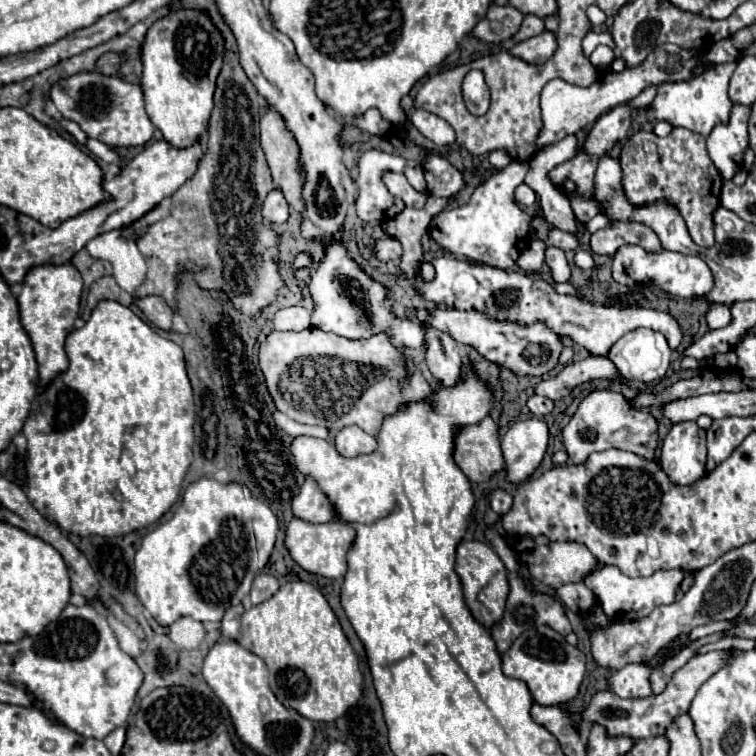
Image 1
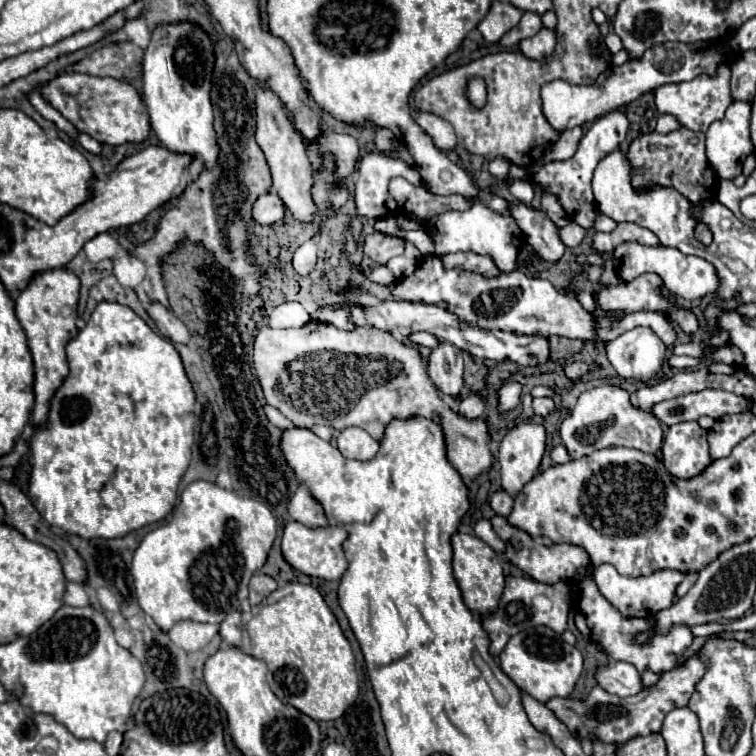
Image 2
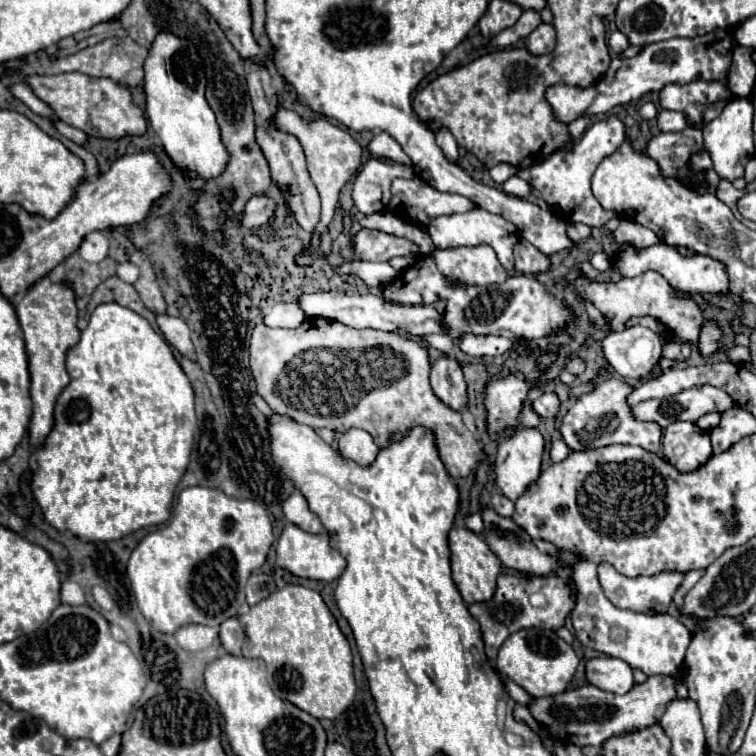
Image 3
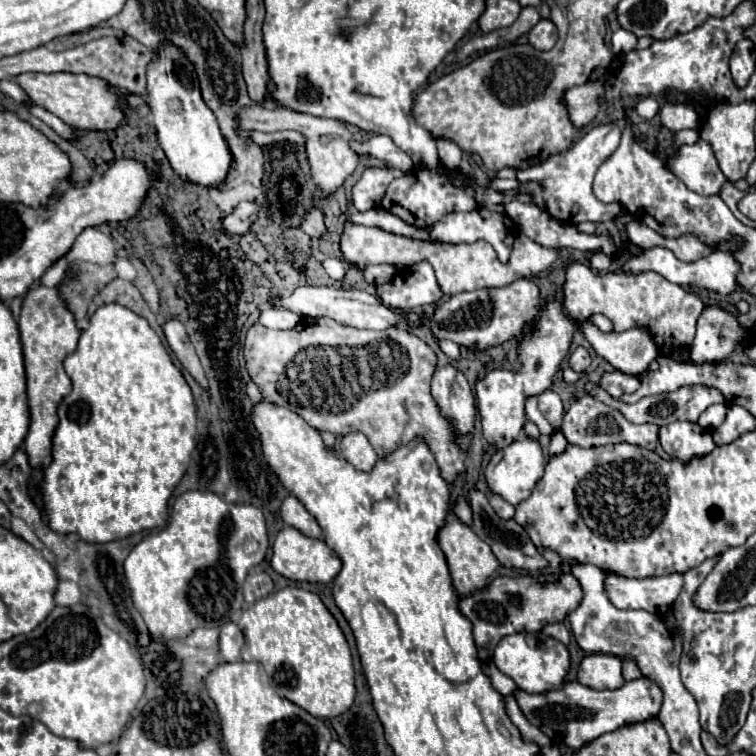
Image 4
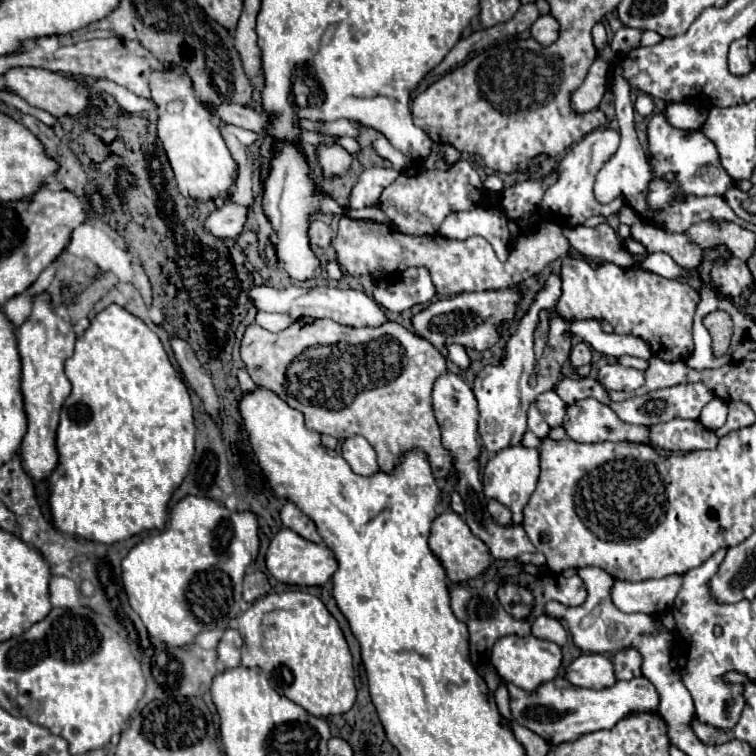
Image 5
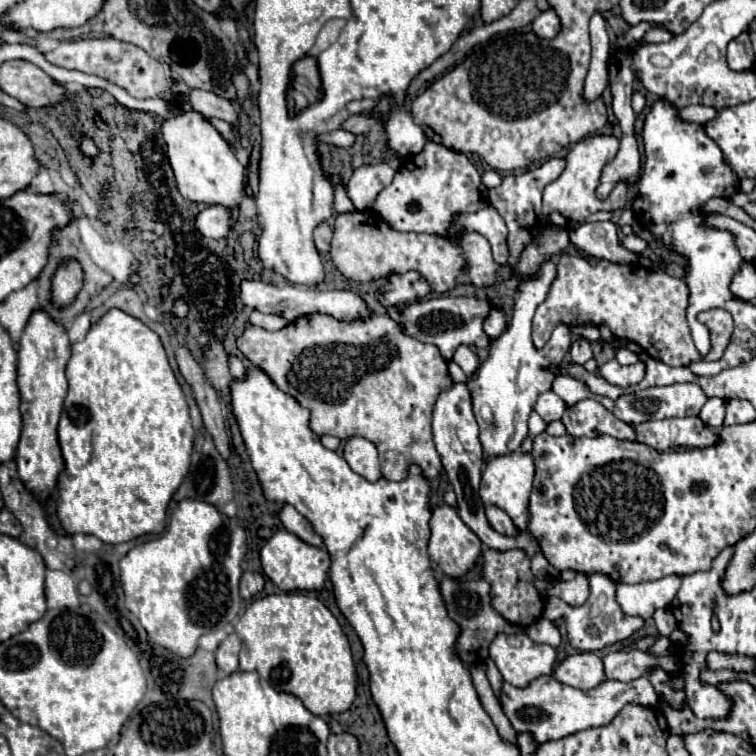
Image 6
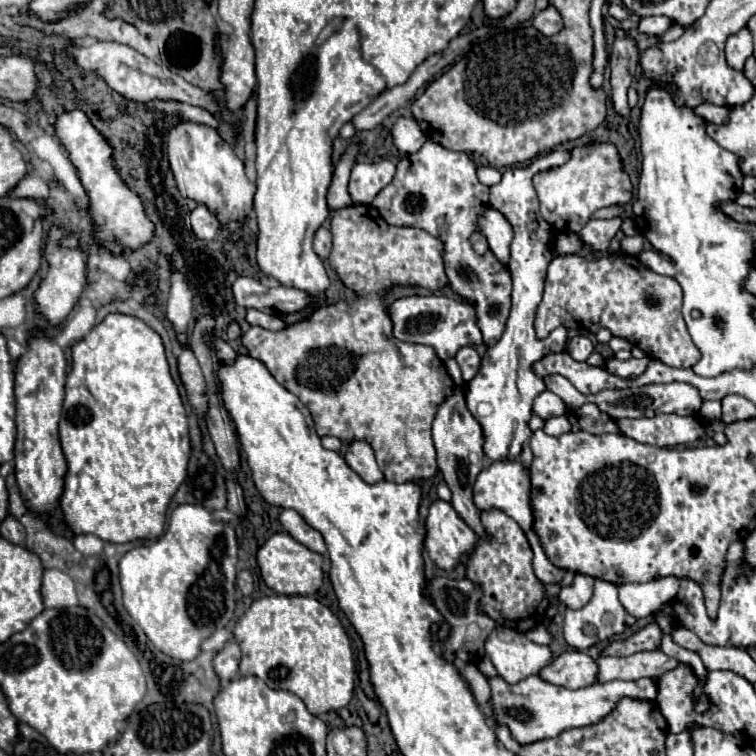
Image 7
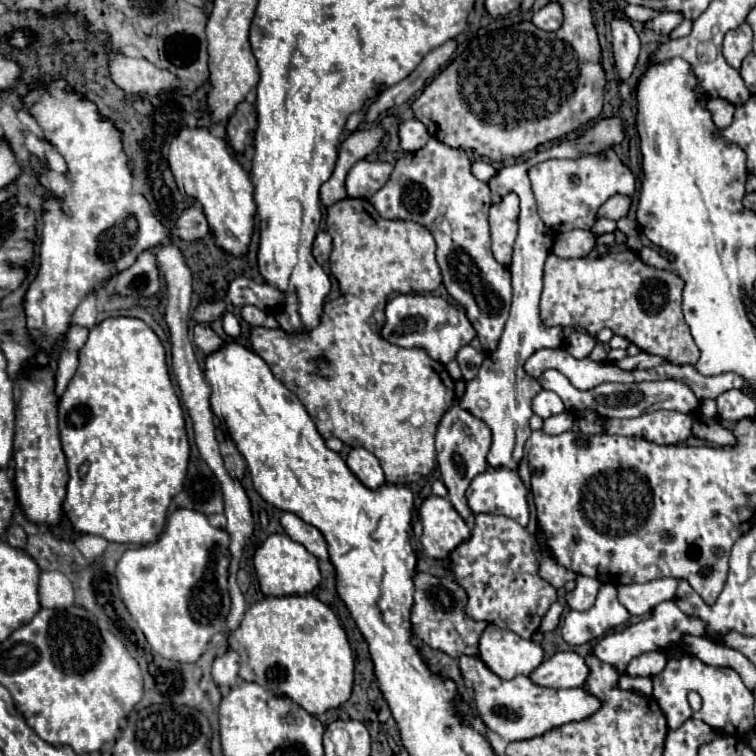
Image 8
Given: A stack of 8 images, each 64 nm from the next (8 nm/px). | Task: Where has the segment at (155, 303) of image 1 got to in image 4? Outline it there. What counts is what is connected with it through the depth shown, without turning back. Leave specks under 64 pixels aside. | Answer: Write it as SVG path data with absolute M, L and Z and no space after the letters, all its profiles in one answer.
M168 320L164 324L164 334L166 334L166 340L168 340L172 352L180 360L180 364L192 374L192 378L196 380L198 386L208 390L208 378L206 378L206 374L204 374L204 370L200 366L200 360L198 360L198 356L194 352L194 346L190 344L182 324L178 324L178 320Z

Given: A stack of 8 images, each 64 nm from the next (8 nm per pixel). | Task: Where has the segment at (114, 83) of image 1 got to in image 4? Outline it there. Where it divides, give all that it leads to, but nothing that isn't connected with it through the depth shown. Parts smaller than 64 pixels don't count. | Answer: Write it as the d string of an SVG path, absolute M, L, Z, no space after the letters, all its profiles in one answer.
M24 72L14 76L16 84L26 92L32 104L46 108L56 114L62 122L74 128L94 128L94 130L114 130L124 122L124 114L120 110L120 94L110 88L100 78L90 78L86 74L40 74L40 72Z

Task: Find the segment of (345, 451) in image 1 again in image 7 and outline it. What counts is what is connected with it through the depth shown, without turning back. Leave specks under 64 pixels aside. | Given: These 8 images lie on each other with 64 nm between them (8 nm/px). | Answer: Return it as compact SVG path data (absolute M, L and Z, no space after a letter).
M352 442L350 450L346 452L346 462L366 484L376 484L384 480L384 474L376 464L374 452L366 442Z

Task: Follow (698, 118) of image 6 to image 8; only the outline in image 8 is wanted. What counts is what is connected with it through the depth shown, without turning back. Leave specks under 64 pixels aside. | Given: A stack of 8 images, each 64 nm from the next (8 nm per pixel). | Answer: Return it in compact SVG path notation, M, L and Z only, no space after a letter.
M712 98L710 104L708 104L712 116L714 116L714 122L720 126L720 128L728 128L732 124L732 118L734 118L734 104L724 100L724 98Z

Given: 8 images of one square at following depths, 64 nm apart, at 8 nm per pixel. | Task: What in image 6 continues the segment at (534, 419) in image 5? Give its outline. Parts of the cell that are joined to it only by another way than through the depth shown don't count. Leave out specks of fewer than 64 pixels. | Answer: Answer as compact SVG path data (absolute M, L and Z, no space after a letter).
M532 411L528 420L528 429L530 436L536 436L546 430L546 422L535 411Z

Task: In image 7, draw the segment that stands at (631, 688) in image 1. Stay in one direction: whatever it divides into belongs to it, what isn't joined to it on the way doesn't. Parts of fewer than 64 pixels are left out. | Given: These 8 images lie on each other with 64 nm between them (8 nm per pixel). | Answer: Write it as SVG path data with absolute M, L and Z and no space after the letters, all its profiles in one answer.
M572 650L546 664L538 676L554 686L564 686L570 690L584 688L596 682L596 664L588 654Z

